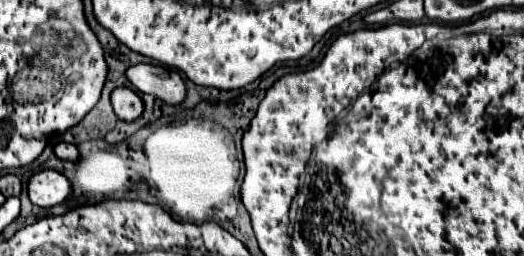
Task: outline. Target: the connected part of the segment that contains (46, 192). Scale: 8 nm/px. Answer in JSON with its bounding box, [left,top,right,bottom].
[28,170,72,208]

